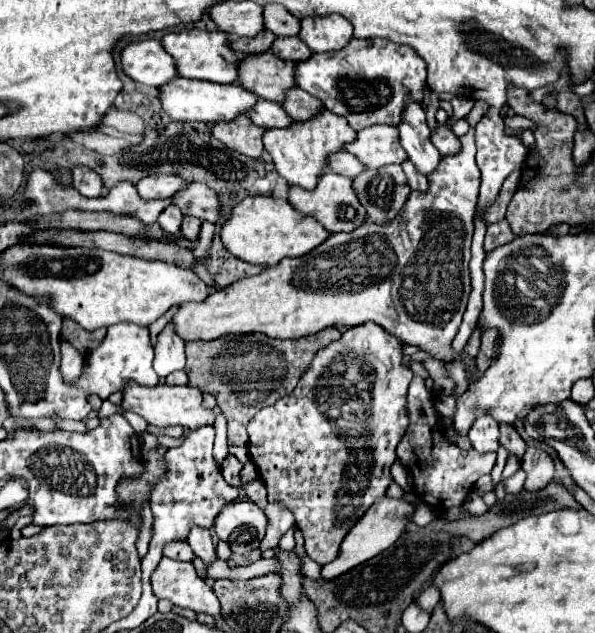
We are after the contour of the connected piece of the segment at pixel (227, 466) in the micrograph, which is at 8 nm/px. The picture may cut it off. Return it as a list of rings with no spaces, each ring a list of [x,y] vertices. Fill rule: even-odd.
[[[226,457],[224,463],[222,463],[222,475],[226,479],[228,485],[232,487],[240,487],[240,469],[242,469],[242,463],[236,459],[236,457]]]

